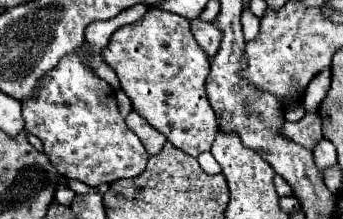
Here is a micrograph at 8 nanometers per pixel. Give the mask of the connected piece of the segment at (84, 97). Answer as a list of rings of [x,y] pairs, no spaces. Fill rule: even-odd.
[[[84,41],[82,47],[64,55],[54,69],[42,75],[34,87],[34,95],[22,101],[22,117],[24,129],[42,139],[44,153],[50,157],[60,175],[78,179],[90,187],[98,187],[100,183],[114,183],[118,179],[136,177],[146,167],[148,153],[140,139],[126,127],[124,117],[116,105],[114,89],[86,65],[86,53],[90,53],[90,45]]]

